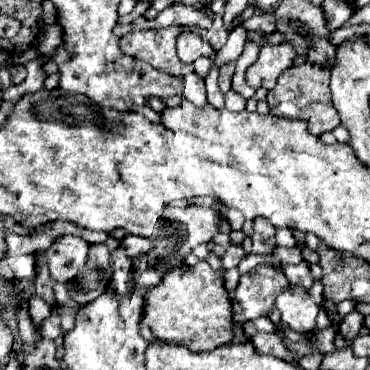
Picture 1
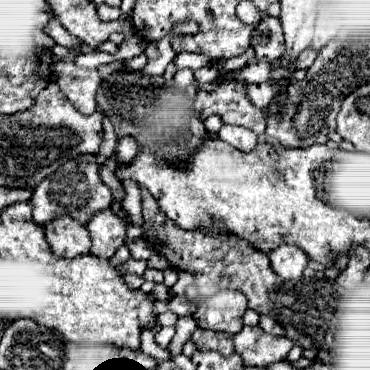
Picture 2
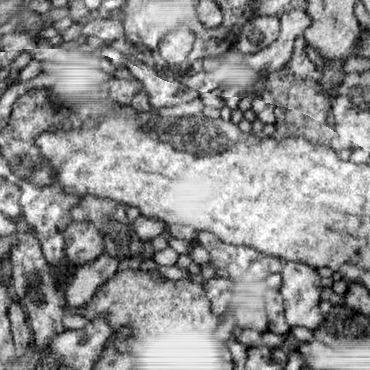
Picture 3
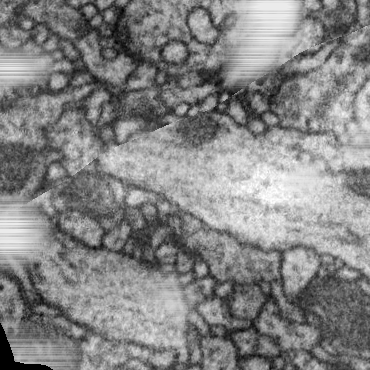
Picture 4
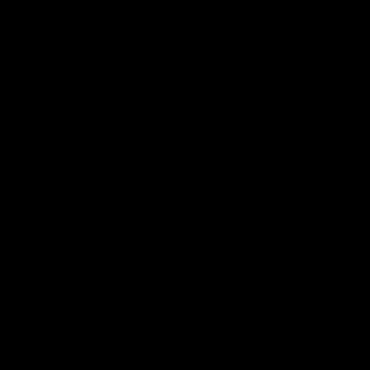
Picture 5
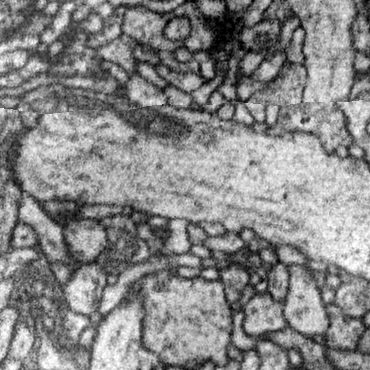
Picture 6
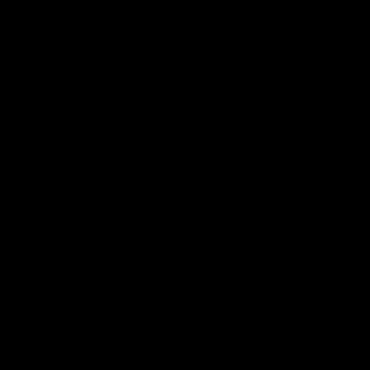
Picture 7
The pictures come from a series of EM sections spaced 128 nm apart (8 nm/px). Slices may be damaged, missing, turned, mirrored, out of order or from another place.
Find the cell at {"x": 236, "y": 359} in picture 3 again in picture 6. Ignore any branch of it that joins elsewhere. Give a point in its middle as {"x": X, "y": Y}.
{"x": 243, "y": 342}

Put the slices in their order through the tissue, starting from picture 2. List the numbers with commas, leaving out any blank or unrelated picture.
2, 4, 3, 6, 1

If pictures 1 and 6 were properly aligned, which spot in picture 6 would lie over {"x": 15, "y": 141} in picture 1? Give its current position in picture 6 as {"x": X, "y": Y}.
{"x": 37, "y": 123}

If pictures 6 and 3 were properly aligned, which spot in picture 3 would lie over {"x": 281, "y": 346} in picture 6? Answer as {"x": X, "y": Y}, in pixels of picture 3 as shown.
{"x": 281, "y": 351}

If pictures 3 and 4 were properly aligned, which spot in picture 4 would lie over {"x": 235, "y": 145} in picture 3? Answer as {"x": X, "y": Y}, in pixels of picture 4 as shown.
{"x": 233, "y": 133}

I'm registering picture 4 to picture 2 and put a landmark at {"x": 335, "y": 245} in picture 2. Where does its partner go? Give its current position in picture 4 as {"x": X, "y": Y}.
{"x": 349, "y": 237}

